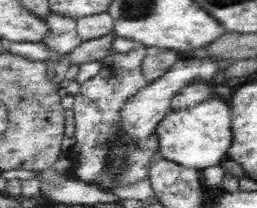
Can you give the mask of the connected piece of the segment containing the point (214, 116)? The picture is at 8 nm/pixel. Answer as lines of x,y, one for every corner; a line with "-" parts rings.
212,92
209,97
193,105
179,109
170,108
156,125
155,135
156,154
160,157
198,170
218,166
226,160
227,150
232,144
229,101

